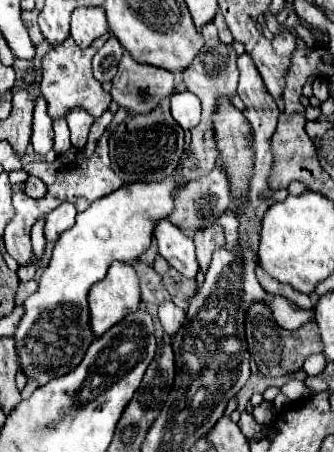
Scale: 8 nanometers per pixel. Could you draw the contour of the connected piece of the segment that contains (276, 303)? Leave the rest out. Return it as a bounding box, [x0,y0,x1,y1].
[270,297,314,329]

